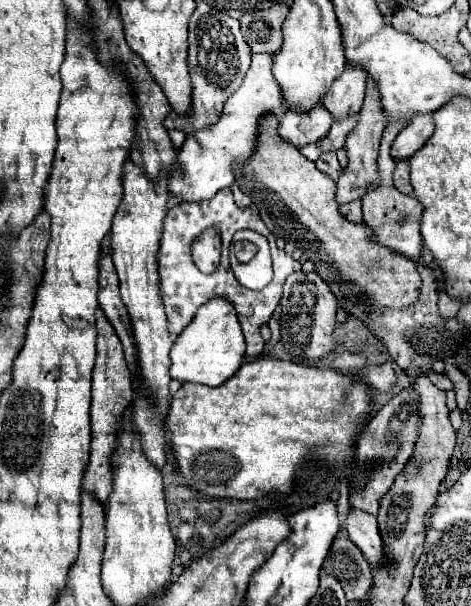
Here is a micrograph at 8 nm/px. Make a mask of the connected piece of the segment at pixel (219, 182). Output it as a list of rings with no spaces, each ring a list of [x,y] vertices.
[[[253,54],[251,66],[243,78],[243,84],[229,96],[221,118],[217,124],[201,128],[197,132],[187,134],[179,154],[177,154],[177,168],[173,178],[169,180],[169,194],[181,198],[183,202],[201,202],[215,196],[219,190],[233,184],[233,164],[235,160],[247,160],[251,152],[255,152],[255,138],[257,138],[257,124],[265,112],[275,112],[283,108],[279,84],[275,84],[271,76],[271,54]]]

